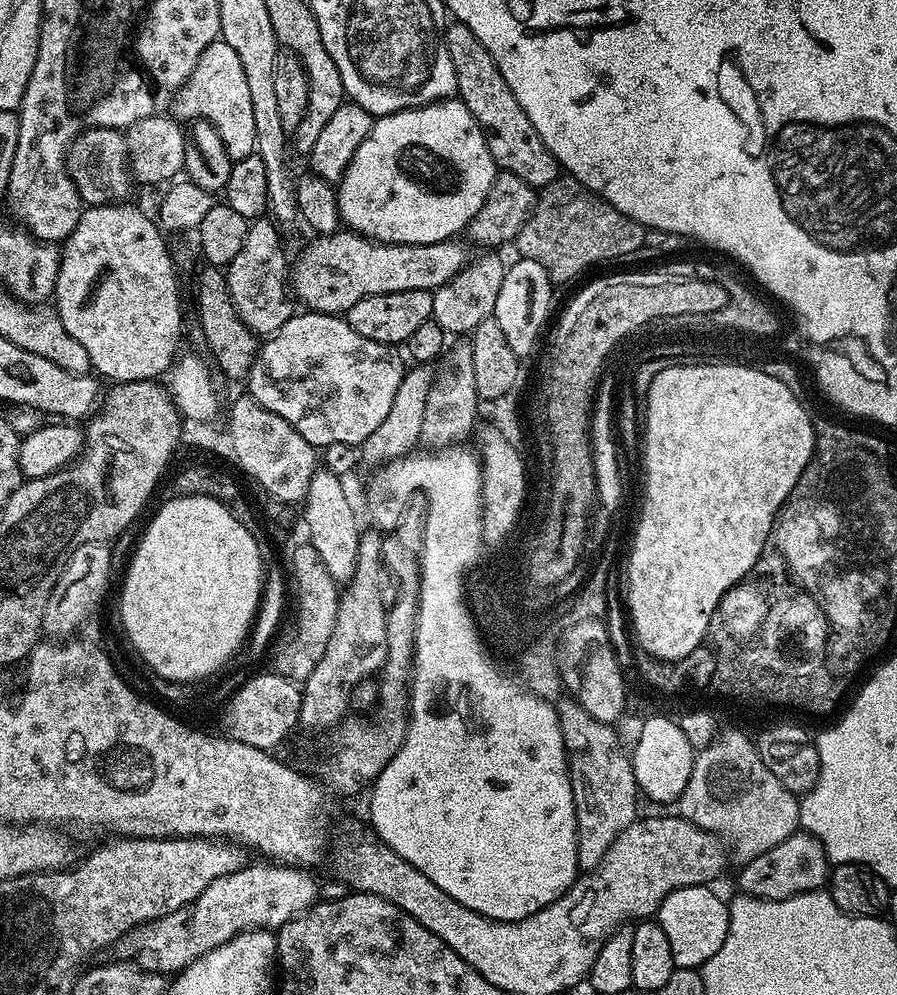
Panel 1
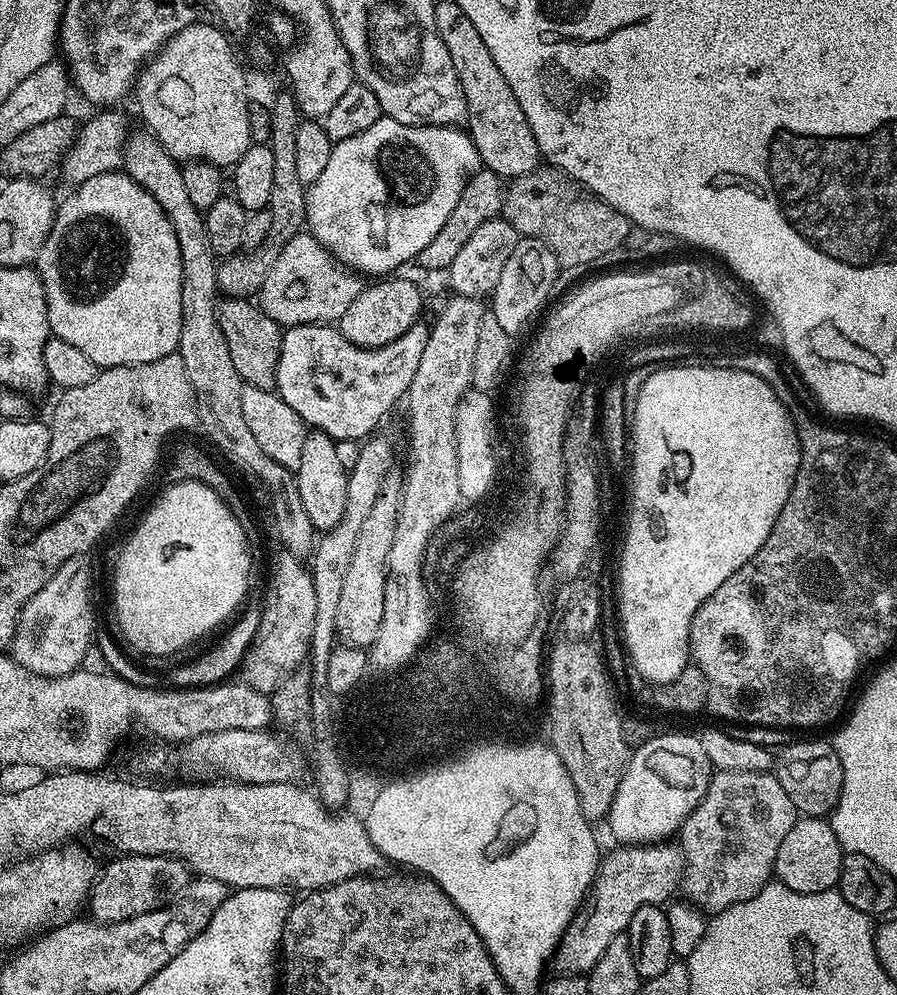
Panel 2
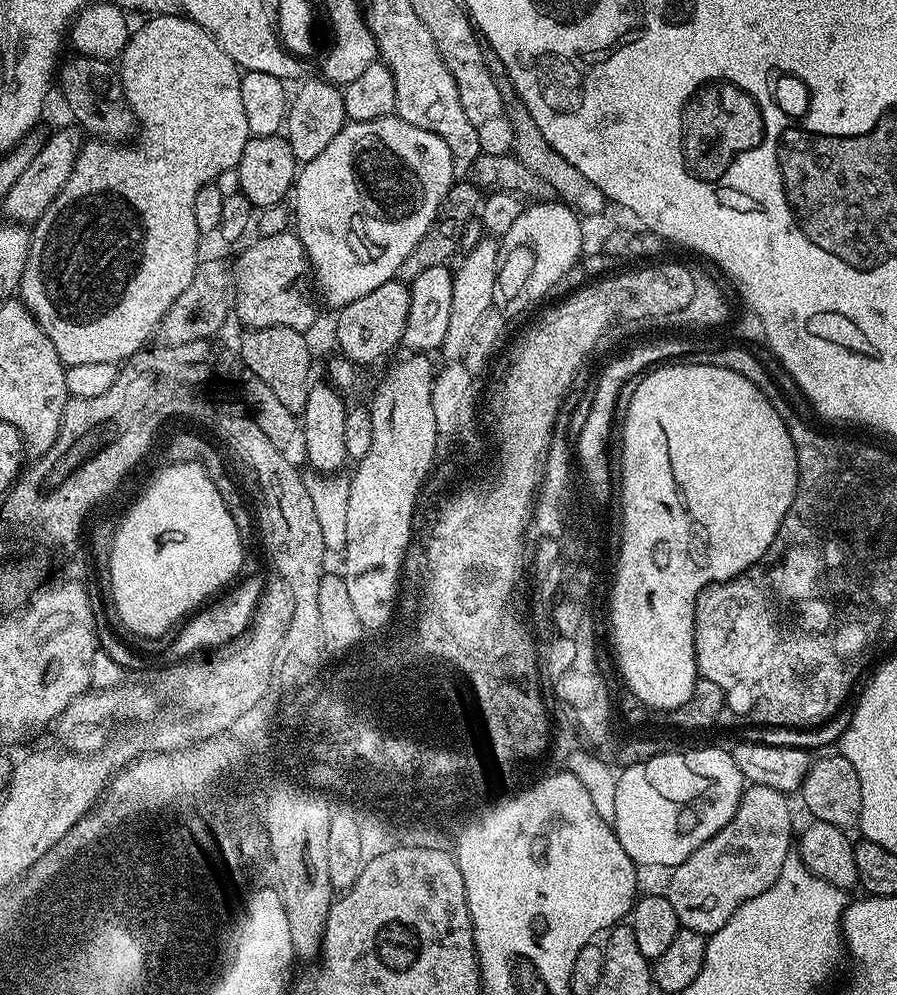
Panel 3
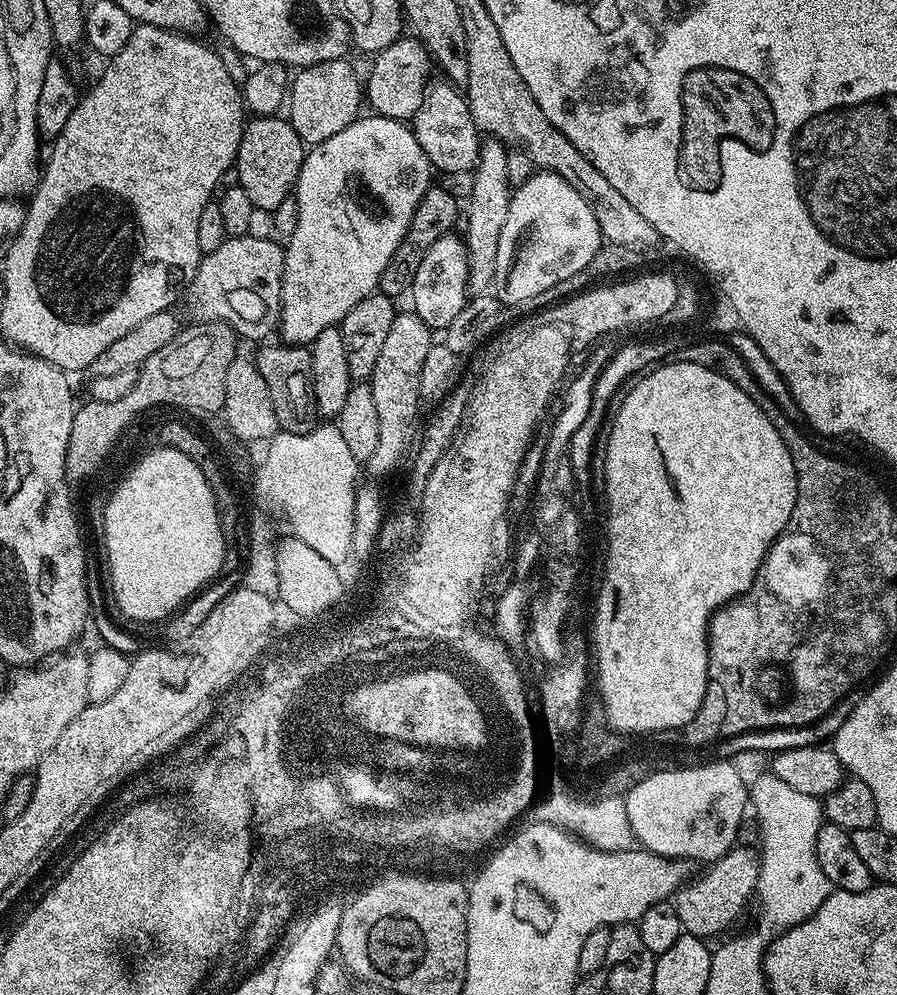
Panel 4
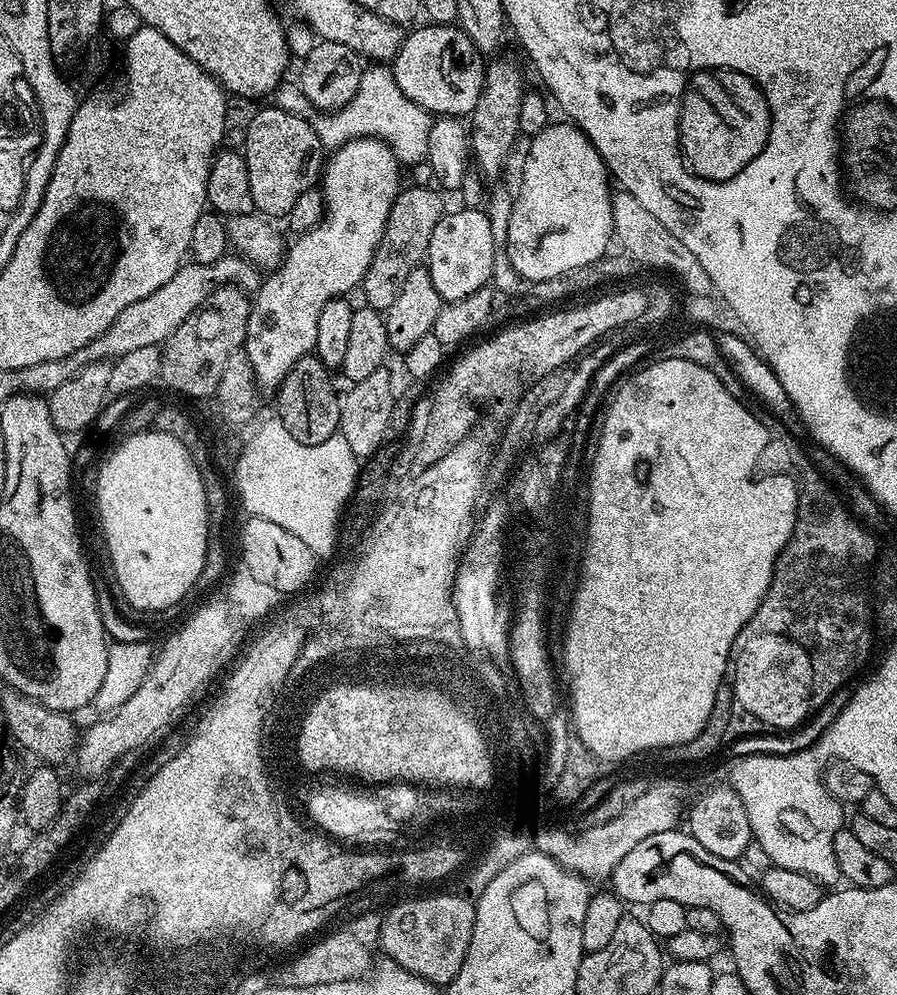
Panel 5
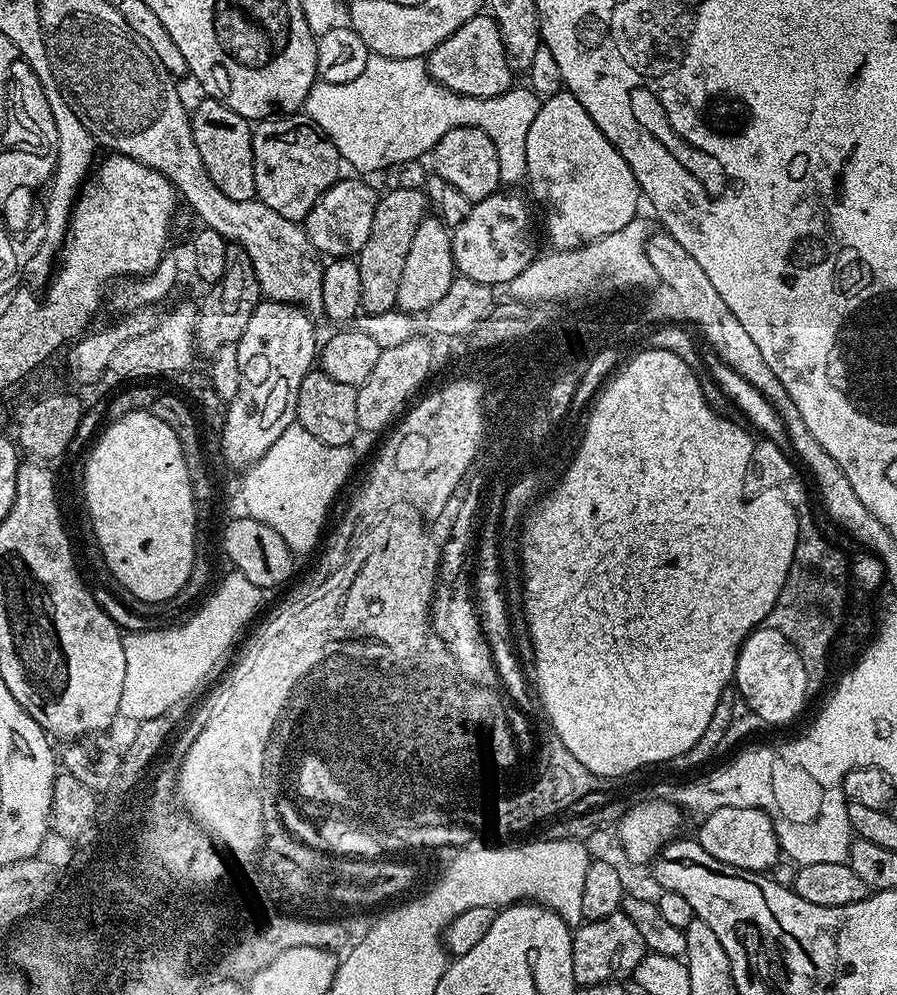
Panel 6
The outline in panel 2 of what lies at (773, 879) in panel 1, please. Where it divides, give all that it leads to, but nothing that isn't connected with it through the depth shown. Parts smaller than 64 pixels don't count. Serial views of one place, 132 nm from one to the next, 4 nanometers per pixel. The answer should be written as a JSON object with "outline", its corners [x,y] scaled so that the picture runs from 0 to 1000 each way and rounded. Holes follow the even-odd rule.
{"outline":[[[893,819],[885,830],[881,830],[881,838],[872,842],[861,874],[868,887],[895,901],[926,896],[936,887],[942,859],[941,851],[934,846],[934,838],[930,838],[926,827],[920,821]]]}

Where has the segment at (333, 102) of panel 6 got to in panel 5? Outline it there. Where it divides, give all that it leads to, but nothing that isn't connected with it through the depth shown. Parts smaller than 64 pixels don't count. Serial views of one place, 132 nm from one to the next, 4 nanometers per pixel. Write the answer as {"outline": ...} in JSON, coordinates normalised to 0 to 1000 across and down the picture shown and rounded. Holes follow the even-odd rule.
{"outline":[[[411,65],[405,71],[395,97],[376,112],[352,113],[336,87],[327,81],[323,83],[323,80],[313,81],[303,98],[307,108],[327,114],[329,117],[346,120],[357,145],[363,151],[373,151],[388,142],[415,137],[436,147],[437,153],[447,166],[458,167],[472,164],[476,160],[483,116],[448,94],[443,82],[439,81],[436,69],[429,65]]]}

